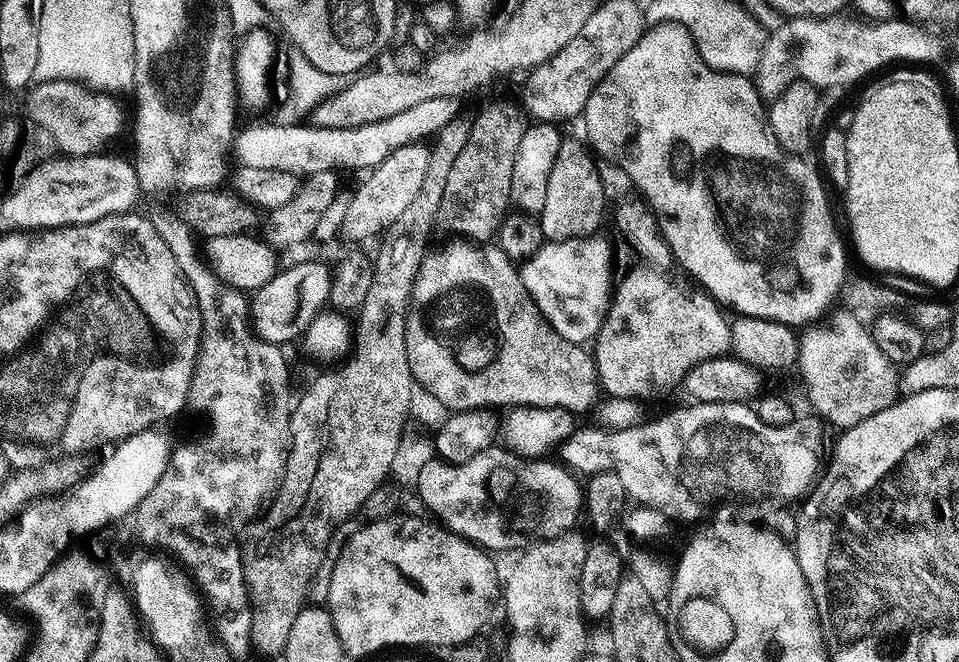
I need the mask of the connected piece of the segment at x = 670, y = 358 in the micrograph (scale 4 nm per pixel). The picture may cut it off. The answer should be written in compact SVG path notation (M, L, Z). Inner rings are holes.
M625 198L619 201L615 205L616 213L613 216L611 213L610 220L616 223L621 238L642 259L649 260L652 264L640 264L637 268L630 269L621 280L619 277L612 293L612 303L608 305L608 313L594 341L596 373L600 376L601 389L609 397L664 396L671 388L679 389L683 385L684 375L698 362L706 362L710 358L727 356L731 353L731 323L729 317L726 318L720 313L721 305L707 292L693 286L687 279L684 281L672 276L670 269L659 268L656 265L669 263L668 243L660 235L656 213L643 199L632 199Z

